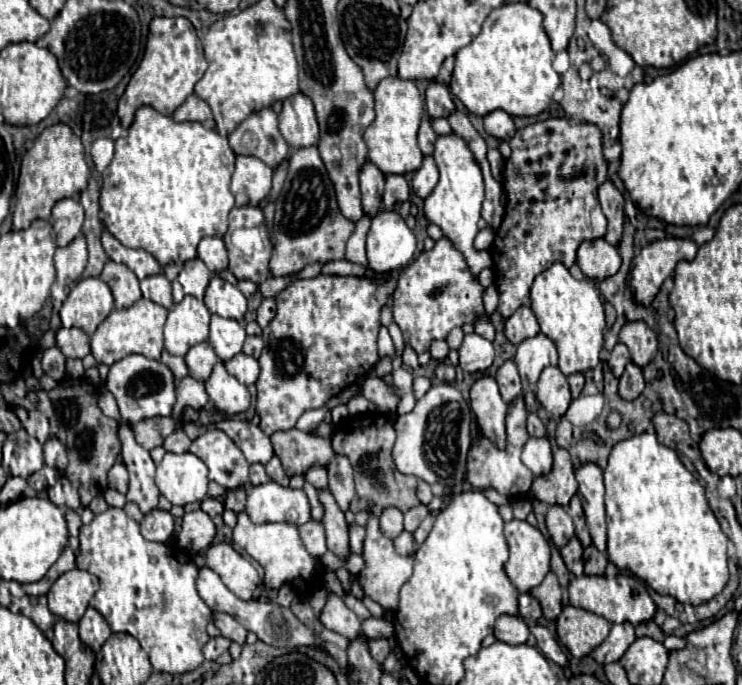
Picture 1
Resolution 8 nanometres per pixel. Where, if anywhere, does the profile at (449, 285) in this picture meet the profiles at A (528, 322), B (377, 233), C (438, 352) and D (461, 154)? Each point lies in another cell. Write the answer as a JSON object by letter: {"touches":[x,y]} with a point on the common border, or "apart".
{"A":"apart","B":{"touches":[408,263]},"C":{"touches":[435,339]},"D":{"touches":[462,254]}}

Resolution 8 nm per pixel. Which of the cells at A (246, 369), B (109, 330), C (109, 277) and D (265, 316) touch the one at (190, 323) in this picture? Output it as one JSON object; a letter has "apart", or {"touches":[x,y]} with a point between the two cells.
{"A":"apart","B":{"touches":[163,330]},"C":"apart","D":"apart"}

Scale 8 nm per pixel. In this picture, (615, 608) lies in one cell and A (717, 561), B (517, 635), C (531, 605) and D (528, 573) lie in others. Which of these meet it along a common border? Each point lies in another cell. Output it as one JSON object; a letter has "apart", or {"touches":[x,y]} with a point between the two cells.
{"A":{"touches":[636,576]},"B":"apart","C":"apart","D":"apart"}

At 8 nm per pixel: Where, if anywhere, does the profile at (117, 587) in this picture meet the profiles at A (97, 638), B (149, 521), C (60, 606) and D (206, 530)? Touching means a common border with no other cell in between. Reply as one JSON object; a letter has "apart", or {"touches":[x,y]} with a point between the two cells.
{"A":{"touches":[102,616]},"B":{"touches":[147,538]},"C":{"touches":[96,576]},"D":{"touches":[182,550]}}

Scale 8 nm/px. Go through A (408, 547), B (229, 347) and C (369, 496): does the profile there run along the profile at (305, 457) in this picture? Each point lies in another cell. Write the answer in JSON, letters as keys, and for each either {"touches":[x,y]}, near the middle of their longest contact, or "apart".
{"A":"apart","B":"apart","C":{"touches":[332,446]}}

